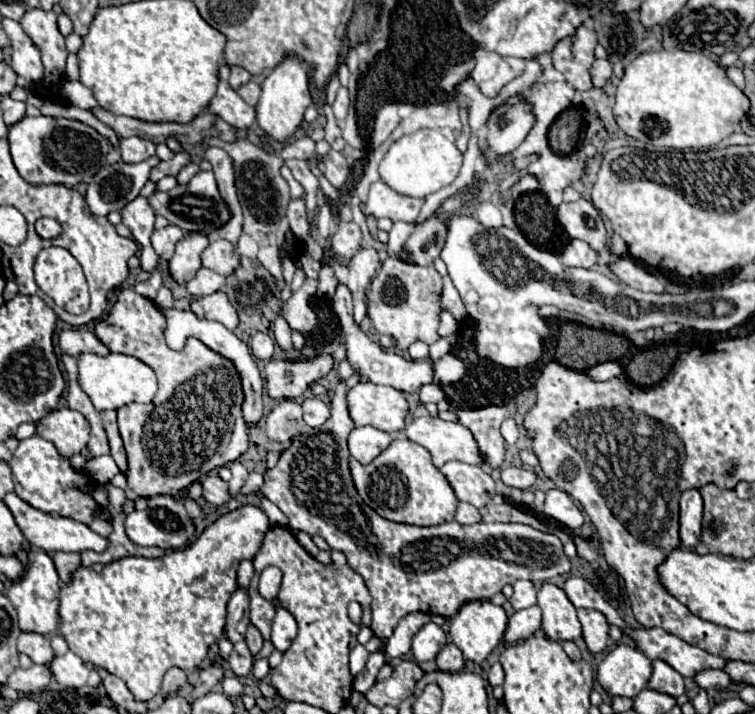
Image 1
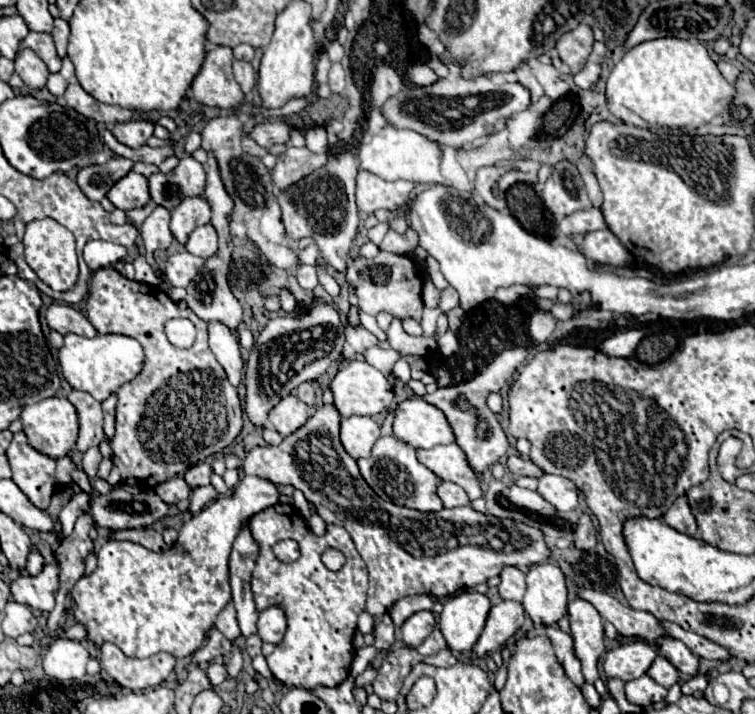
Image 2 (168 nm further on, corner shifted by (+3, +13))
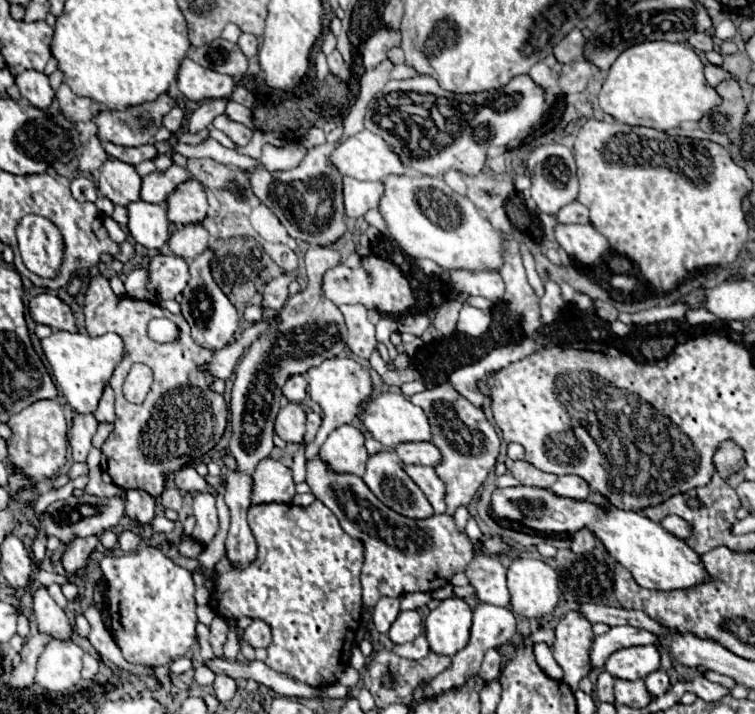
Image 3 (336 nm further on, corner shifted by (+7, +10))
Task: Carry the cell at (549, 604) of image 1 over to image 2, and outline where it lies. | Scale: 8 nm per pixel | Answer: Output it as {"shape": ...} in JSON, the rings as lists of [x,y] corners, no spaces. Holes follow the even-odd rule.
{"shape":[[[550,562],[532,566],[526,574],[526,584],[528,590],[522,604],[534,626],[558,624],[568,614],[568,590],[558,566]]]}

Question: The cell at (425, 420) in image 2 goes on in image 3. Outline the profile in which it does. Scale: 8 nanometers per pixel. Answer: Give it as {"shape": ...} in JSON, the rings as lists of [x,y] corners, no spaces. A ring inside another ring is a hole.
{"shape":[[[388,391],[388,393],[382,393],[378,397],[368,399],[366,403],[362,403],[358,417],[360,417],[360,423],[364,425],[364,429],[388,449],[396,447],[402,441],[430,441],[432,439],[430,425],[428,425],[424,411],[420,407],[412,405],[410,399],[404,397],[402,393]]]}

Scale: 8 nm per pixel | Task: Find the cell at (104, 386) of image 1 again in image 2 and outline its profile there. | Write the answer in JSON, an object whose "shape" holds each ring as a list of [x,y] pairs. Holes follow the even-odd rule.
{"shape":[[[66,334],[64,346],[58,352],[58,362],[62,366],[64,378],[68,380],[68,384],[72,388],[90,392],[96,400],[102,402],[110,394],[116,394],[122,384],[134,380],[134,376],[138,376],[138,372],[142,372],[144,350],[130,336],[98,334],[96,338],[84,338],[84,336],[76,336],[76,334]]]}

